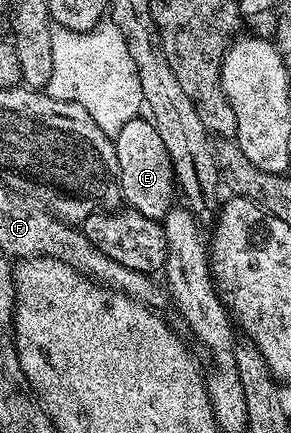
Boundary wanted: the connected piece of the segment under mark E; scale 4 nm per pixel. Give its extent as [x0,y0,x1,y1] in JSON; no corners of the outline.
[112,115,176,222]

